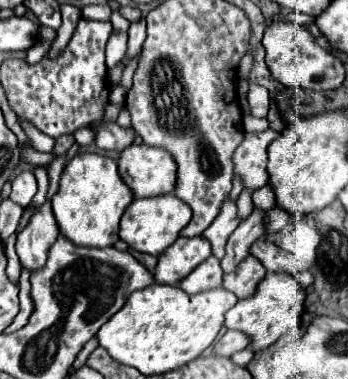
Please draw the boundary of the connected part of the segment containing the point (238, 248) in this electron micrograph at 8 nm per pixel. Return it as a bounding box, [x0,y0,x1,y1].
[221,208,265,272]

